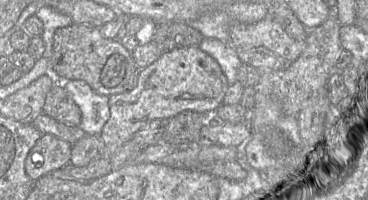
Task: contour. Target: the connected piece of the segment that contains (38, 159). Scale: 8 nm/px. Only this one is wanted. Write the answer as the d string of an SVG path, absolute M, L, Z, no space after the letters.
M42 134L36 144L29 151L25 159L25 171L27 175L36 181L40 177L65 167L71 160L72 145L52 134Z

